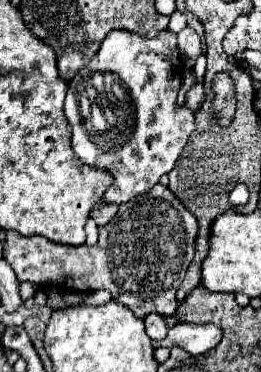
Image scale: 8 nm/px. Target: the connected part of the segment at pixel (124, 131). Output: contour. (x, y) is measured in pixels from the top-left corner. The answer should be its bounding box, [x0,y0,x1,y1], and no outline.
[64,31,194,205]

